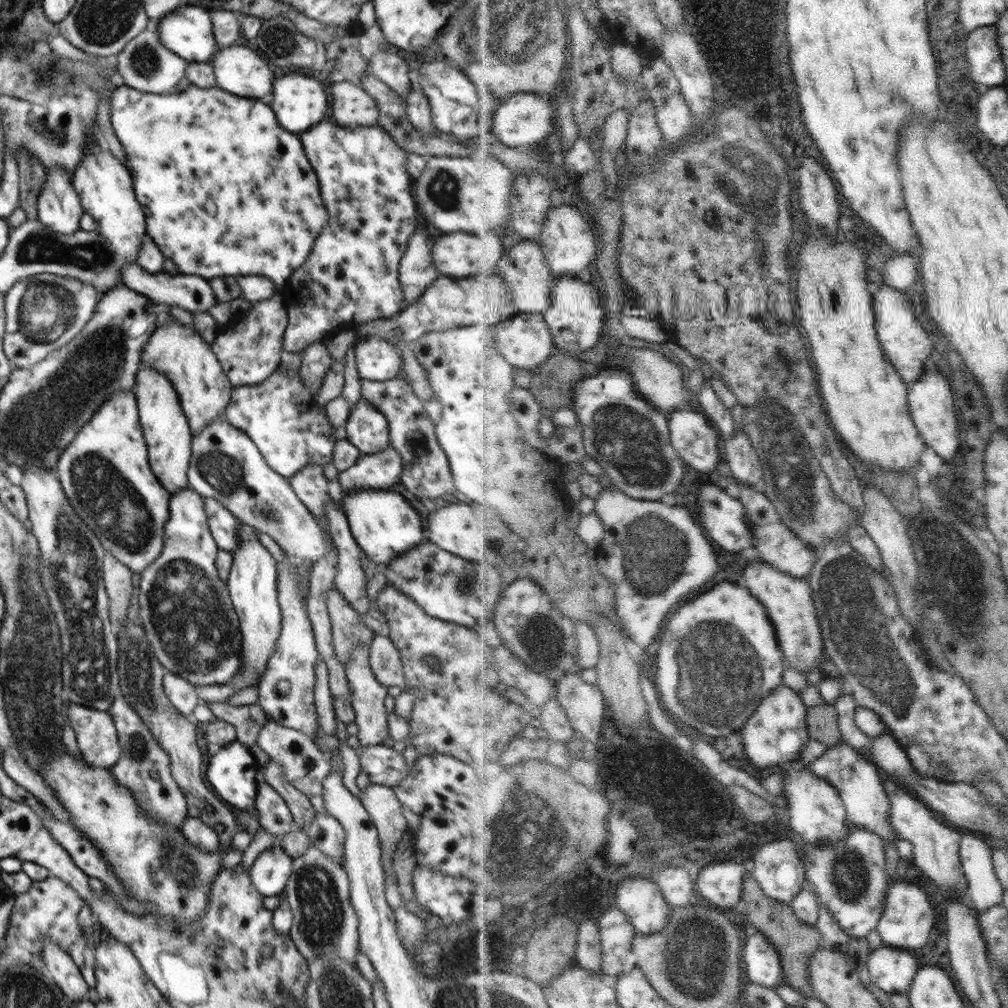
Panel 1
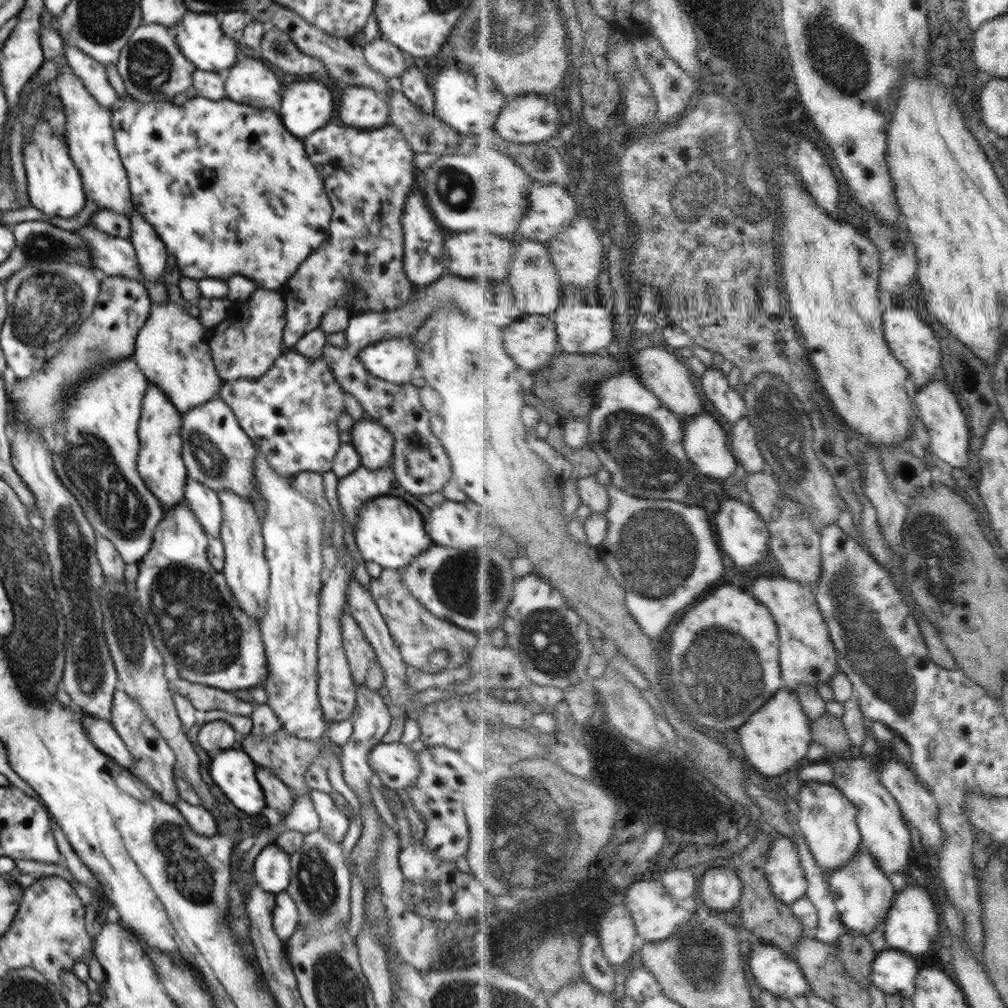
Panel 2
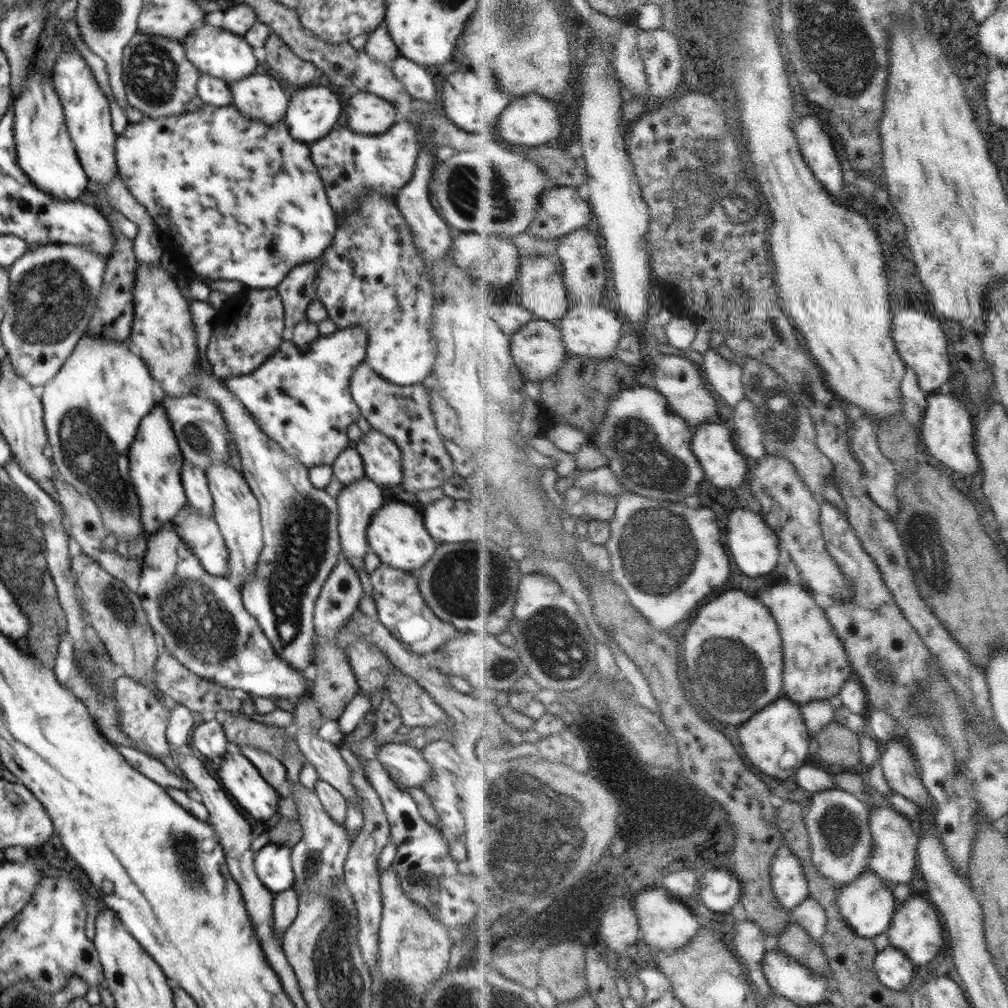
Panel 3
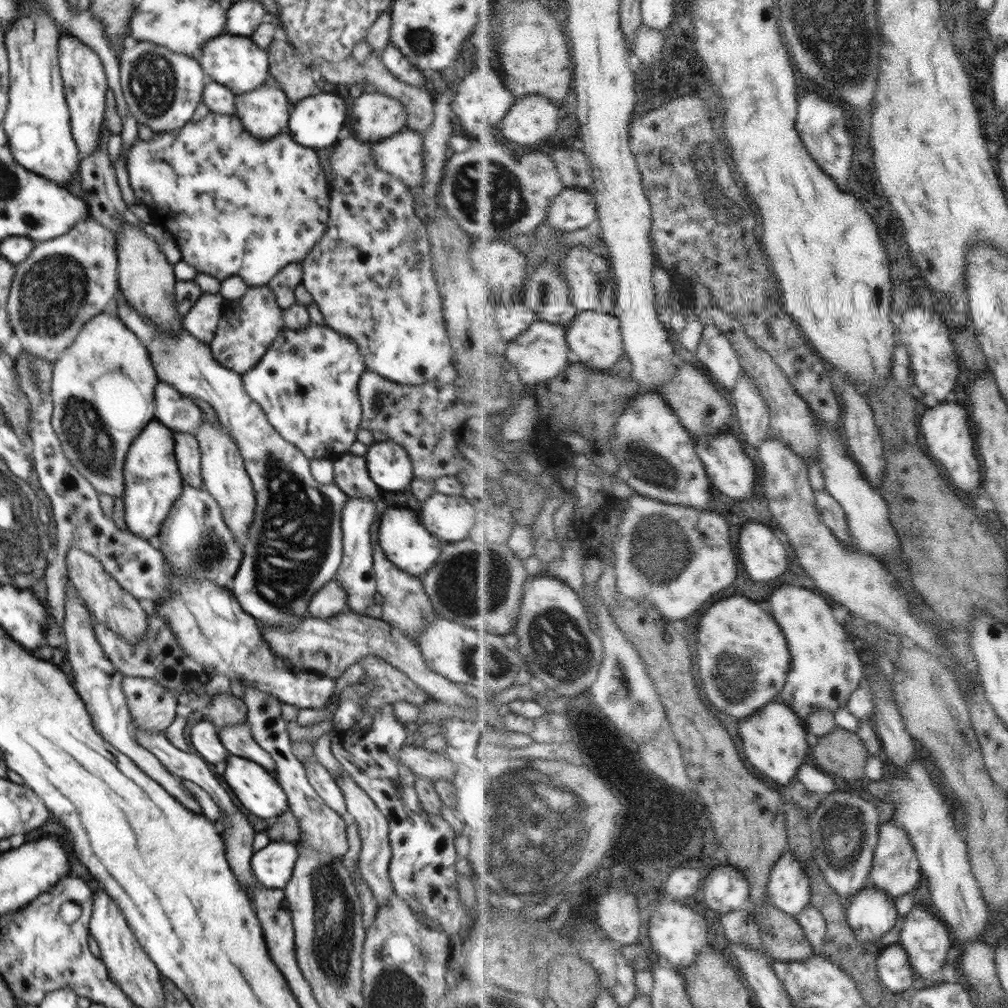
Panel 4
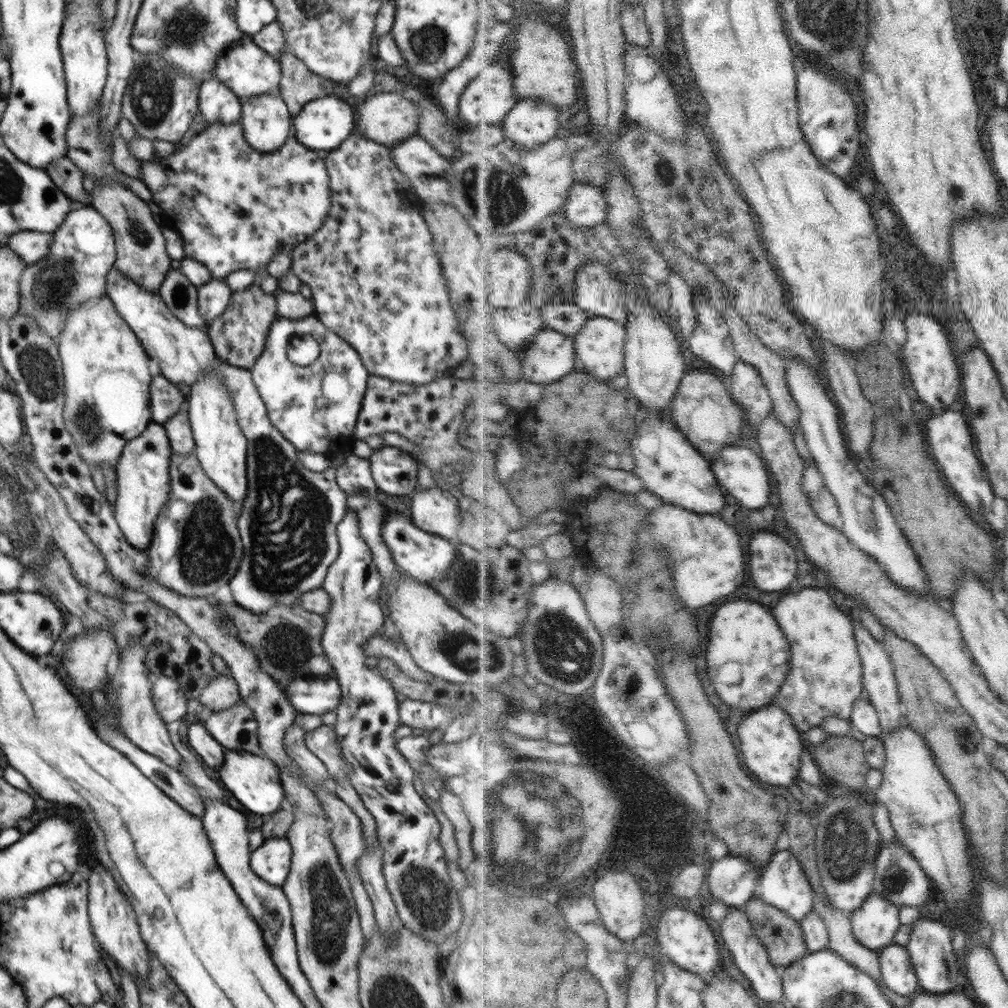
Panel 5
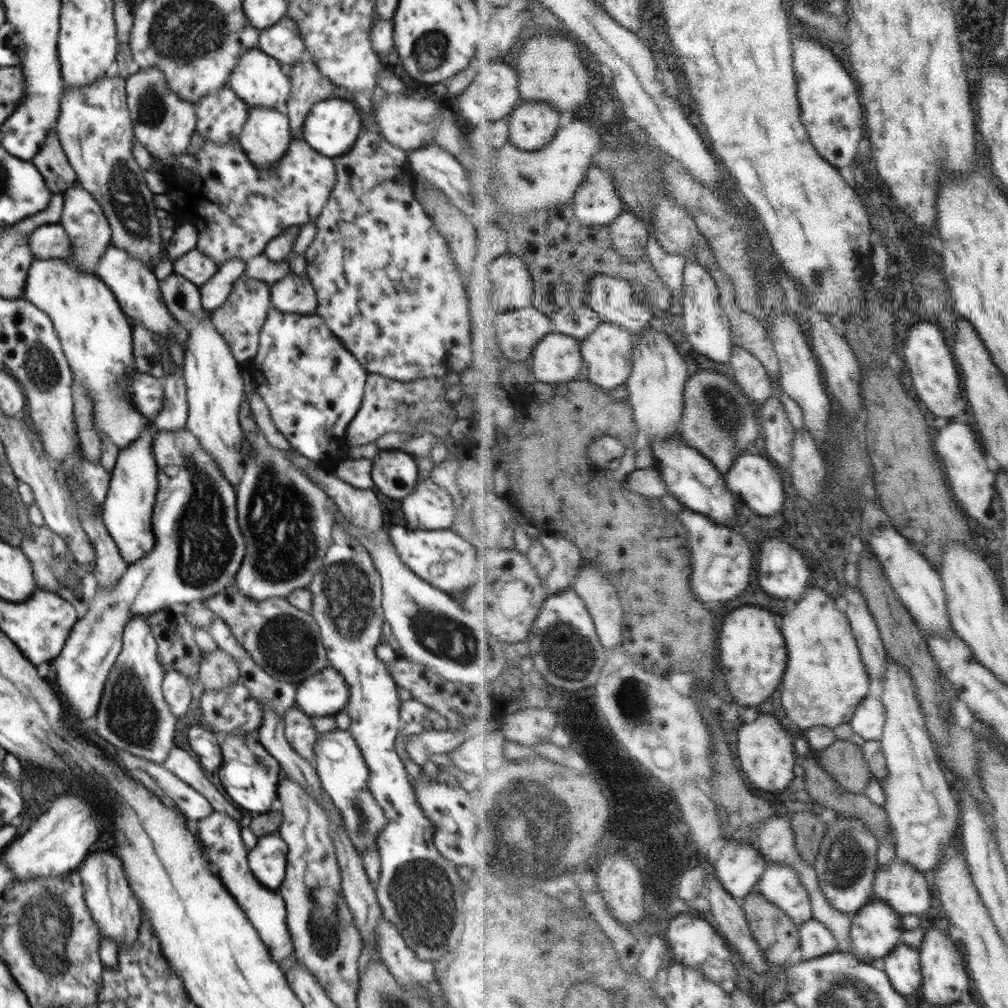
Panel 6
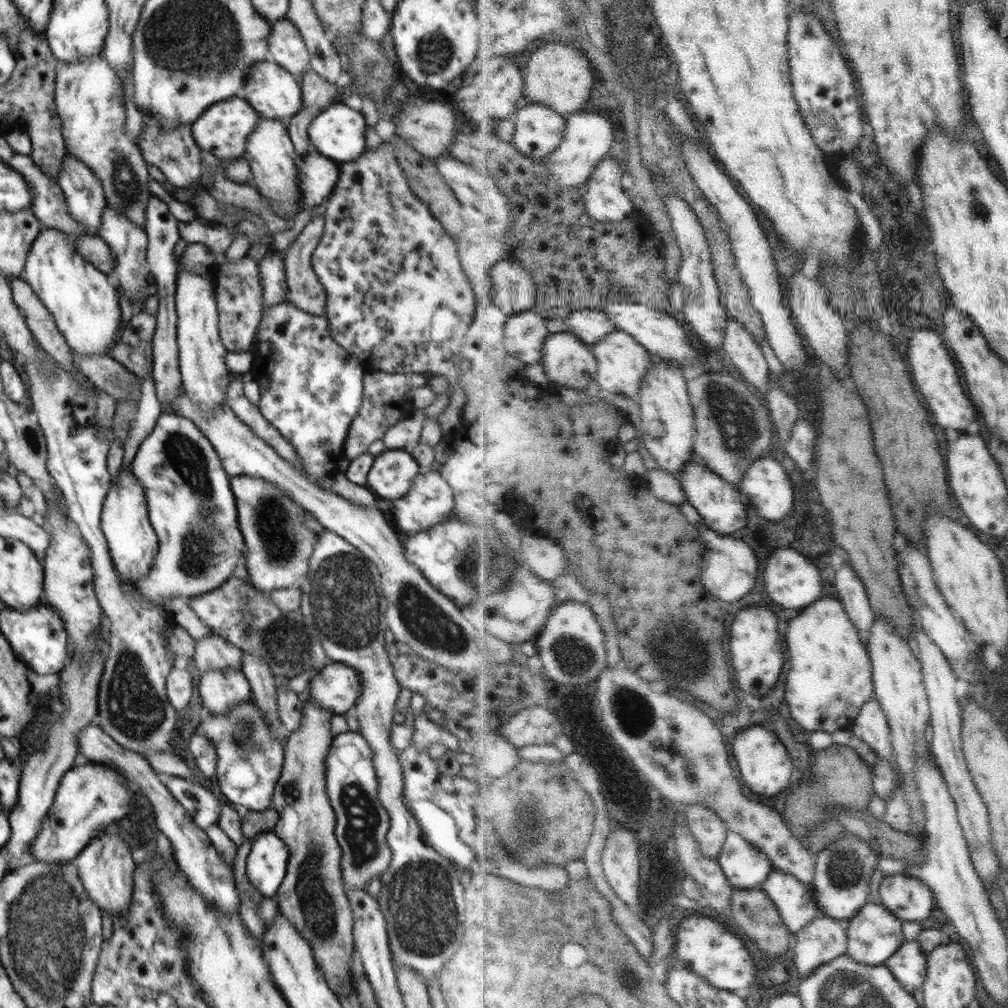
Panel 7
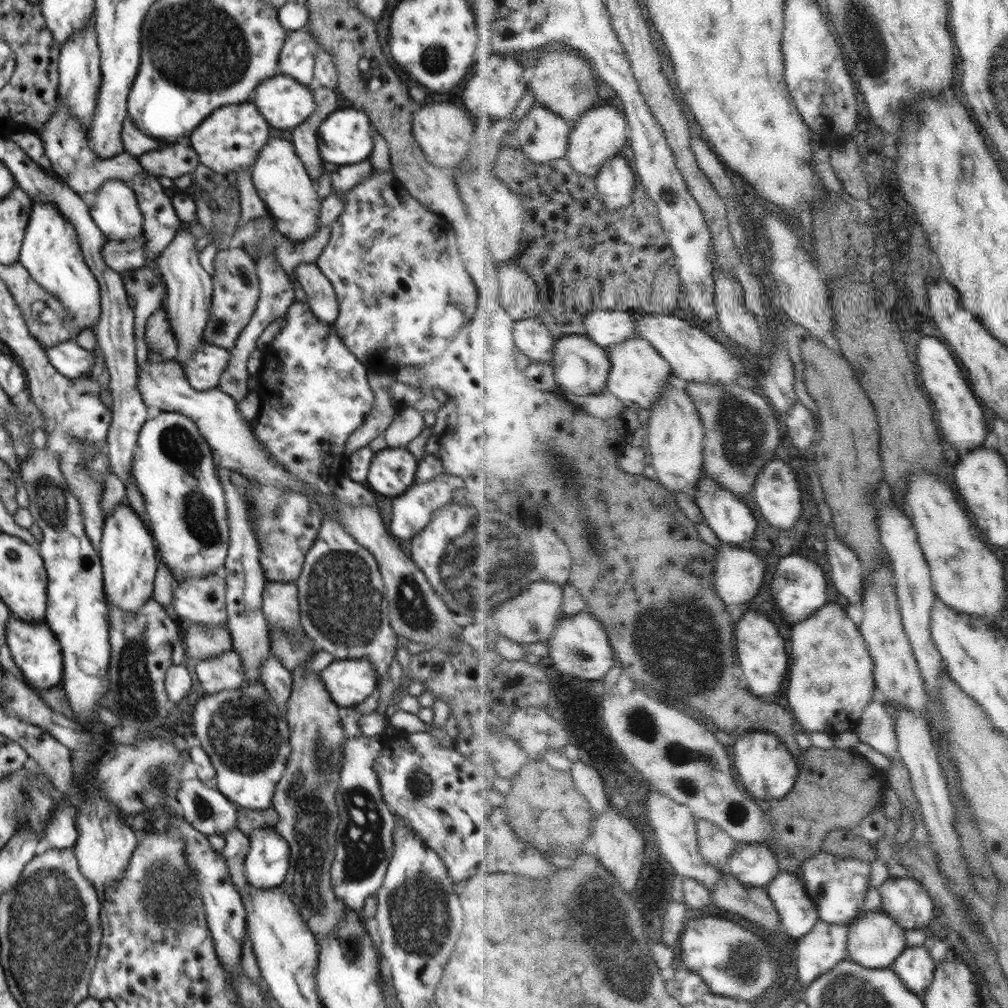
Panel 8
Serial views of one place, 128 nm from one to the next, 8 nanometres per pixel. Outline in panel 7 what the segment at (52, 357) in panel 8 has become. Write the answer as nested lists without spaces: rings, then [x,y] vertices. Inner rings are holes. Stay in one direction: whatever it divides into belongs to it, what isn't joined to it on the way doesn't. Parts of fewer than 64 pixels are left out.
[[[74,351],[71,354],[74,368],[82,372],[98,389],[104,390],[116,400],[132,397],[136,402],[140,401],[141,378],[116,359],[108,355],[80,355]]]

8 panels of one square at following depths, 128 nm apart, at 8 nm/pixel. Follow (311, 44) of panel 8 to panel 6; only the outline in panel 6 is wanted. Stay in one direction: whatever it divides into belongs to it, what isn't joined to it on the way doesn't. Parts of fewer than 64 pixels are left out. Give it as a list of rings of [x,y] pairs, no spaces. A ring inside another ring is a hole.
[[[285,17],[276,24],[261,30],[259,50],[278,60],[285,68],[296,64],[306,57],[304,45],[298,23]]]

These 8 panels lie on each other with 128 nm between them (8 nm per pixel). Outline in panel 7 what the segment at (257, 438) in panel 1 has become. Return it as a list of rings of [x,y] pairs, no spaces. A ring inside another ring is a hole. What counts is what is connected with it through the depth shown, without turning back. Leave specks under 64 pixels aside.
[[[284,301],[278,306],[270,306],[263,310],[262,320],[259,324],[258,340],[255,340],[252,347],[253,363],[249,370],[254,378],[254,382],[257,382],[260,390],[260,401],[258,407],[264,418],[286,439],[290,447],[297,454],[297,460],[301,463],[303,470],[308,475],[316,479],[322,479],[323,477],[334,478],[338,474],[344,474],[339,471],[339,463],[345,457],[345,440],[348,436],[348,430],[354,417],[360,412],[360,406],[362,406],[362,400],[364,400],[363,391],[363,378],[366,373],[366,368],[363,366],[356,357],[353,357],[342,345],[339,345],[331,336],[330,329],[328,328],[328,319],[322,316],[316,316],[309,312],[303,311],[300,307],[296,307],[294,303]]]

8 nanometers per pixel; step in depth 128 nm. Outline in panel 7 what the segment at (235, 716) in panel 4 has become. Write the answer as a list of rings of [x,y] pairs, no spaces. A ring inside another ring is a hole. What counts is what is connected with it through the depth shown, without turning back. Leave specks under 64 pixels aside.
[[[210,634],[195,641],[194,664],[199,674],[208,670],[242,670],[242,650],[218,634]]]

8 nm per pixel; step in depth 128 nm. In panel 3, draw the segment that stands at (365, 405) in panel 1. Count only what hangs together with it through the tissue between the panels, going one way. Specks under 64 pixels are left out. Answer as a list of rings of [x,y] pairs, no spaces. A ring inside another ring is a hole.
[[[371,428],[360,436],[355,450],[362,458],[365,476],[371,482],[382,488],[403,483],[402,452],[391,438]]]

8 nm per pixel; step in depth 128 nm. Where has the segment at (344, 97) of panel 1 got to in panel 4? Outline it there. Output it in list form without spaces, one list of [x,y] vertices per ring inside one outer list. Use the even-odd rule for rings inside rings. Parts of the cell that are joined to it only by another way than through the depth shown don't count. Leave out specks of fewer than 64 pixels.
[[[370,90],[349,104],[360,140],[386,140],[407,128],[407,108],[397,98]]]

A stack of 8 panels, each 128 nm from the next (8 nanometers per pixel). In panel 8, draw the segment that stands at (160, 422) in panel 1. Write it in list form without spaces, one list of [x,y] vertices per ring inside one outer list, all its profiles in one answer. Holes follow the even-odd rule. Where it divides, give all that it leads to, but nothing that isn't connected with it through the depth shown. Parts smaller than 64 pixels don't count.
[[[122,500],[111,516],[104,519],[99,557],[103,568],[103,588],[107,604],[126,612],[138,612],[153,599],[156,576],[154,538],[127,500]]]

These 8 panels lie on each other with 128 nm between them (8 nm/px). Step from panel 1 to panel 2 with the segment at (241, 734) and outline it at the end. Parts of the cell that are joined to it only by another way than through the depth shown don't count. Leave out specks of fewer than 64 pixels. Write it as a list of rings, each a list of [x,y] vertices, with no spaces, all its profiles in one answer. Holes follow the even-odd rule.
[[[182,677],[172,678],[169,681],[171,692],[186,696],[194,708],[202,711],[224,710],[233,715],[251,716],[254,704],[242,701],[235,692],[225,691],[200,683],[190,682]]]

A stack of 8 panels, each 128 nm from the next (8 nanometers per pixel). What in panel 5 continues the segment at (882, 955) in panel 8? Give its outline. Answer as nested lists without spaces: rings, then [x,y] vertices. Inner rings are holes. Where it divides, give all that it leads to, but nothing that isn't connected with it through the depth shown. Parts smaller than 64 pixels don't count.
[[[874,892],[864,906],[853,911],[853,930],[861,944],[882,951],[895,944],[901,931],[900,907],[886,896]]]

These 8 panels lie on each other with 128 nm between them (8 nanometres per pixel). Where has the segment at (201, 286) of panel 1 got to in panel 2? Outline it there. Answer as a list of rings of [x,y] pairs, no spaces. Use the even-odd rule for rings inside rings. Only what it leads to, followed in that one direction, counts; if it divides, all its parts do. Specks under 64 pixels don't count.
[[[90,221],[73,232],[80,234],[82,240],[90,246],[93,264],[106,275],[130,277],[130,279],[140,281],[144,287],[148,288],[138,267],[135,250],[129,239],[104,233],[96,225],[92,225]]]

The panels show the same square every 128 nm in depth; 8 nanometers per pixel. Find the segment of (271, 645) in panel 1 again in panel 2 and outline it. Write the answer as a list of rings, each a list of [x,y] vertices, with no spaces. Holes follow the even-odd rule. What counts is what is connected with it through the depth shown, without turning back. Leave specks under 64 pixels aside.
[[[222,489],[221,492],[217,492],[217,496],[222,503],[222,523],[219,536],[225,552],[224,568],[220,574],[225,577],[227,586],[242,607],[242,611],[248,613],[260,626],[262,617],[266,613],[265,605],[270,585],[270,568],[264,556],[265,542],[262,522],[254,510],[254,505],[235,494],[232,489]]]

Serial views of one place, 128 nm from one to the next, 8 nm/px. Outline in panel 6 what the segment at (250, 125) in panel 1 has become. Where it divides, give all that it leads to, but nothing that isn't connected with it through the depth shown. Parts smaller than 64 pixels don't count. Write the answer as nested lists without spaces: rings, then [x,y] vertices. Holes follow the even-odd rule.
[[[204,139],[204,145],[194,154],[197,158],[197,167],[193,170],[165,169],[162,173],[166,181],[166,194],[178,201],[178,206],[183,206],[188,194],[200,194],[205,199],[197,209],[201,211],[208,225],[204,228],[196,228],[198,231],[198,242],[196,250],[204,252],[216,261],[216,265],[222,266],[224,261],[232,258],[240,258],[248,262],[251,258],[263,254],[266,245],[286,228],[296,225],[303,226],[307,222],[315,221],[322,213],[324,205],[330,198],[334,184],[336,184],[336,167],[334,161],[328,156],[315,151],[306,141],[293,139],[288,146],[288,152],[278,162],[278,170],[272,172],[260,172],[246,152],[239,140],[232,140],[228,144],[214,144]]]

